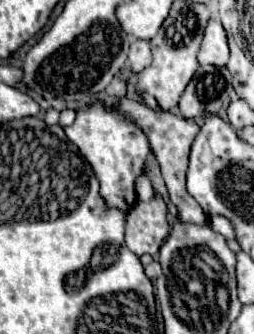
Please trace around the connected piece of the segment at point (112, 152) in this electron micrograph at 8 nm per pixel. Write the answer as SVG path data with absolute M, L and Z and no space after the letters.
M99 101L91 103L85 111L79 111L75 123L65 127L65 133L69 141L79 147L81 155L91 163L95 175L99 177L101 197L105 199L107 209L117 209L127 215L137 201L137 175L143 173L143 161L151 151L147 135L119 113L107 111L107 107Z

